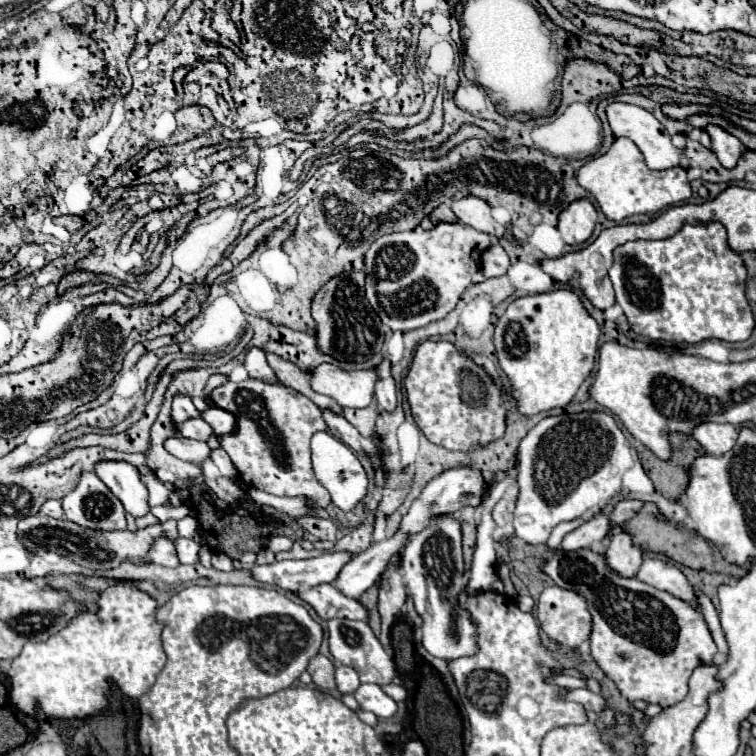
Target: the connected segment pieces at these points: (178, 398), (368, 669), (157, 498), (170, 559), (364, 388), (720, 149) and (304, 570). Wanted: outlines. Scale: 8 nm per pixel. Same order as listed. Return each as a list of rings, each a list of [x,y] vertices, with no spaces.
[[[176,394],[176,396],[172,398],[172,418],[174,418],[176,424],[184,422],[186,418],[198,416],[198,414],[200,414],[200,412],[194,408],[190,396],[186,396],[186,394]]]
[[[346,618],[328,620],[328,646],[330,646],[330,652],[336,660],[340,660],[344,666],[352,666],[358,672],[360,682],[388,684],[388,682],[392,682],[392,678],[396,674],[392,658],[380,646],[378,638],[372,634],[372,630],[366,622],[346,620]]]
[[[140,474],[140,480],[146,484],[146,488],[150,492],[150,498],[148,498],[150,506],[158,506],[158,504],[166,504],[168,502],[170,488],[166,484],[162,484],[154,474]]]
[[[156,538],[148,550],[148,558],[150,562],[154,564],[160,564],[160,566],[178,566],[178,558],[176,558],[176,550],[174,550],[174,544],[172,540],[166,540],[166,538]]]
[[[320,364],[310,370],[310,386],[314,392],[330,396],[340,406],[366,408],[374,396],[374,370],[342,370],[334,364]]]
[[[710,124],[706,130],[712,138],[712,150],[716,152],[720,164],[726,168],[734,168],[740,154],[744,152],[744,144],[736,136],[728,134],[724,128],[720,128],[716,124]]]
[[[324,552],[318,558],[308,560],[282,560],[272,564],[254,564],[250,574],[262,584],[280,586],[282,590],[296,592],[302,584],[316,586],[322,582],[334,582],[340,568],[350,560],[346,552]]]

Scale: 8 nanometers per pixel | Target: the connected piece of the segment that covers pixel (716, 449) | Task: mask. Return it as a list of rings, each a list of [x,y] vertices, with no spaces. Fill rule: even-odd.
[[[702,422],[692,430],[692,436],[700,442],[700,446],[714,456],[722,456],[728,452],[738,438],[738,428],[732,424],[720,422]]]

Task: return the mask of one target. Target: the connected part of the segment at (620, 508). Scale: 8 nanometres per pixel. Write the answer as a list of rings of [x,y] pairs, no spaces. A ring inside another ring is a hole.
[[[622,498],[622,500],[614,506],[614,512],[610,514],[612,526],[622,526],[624,522],[628,522],[628,518],[634,518],[634,516],[640,512],[640,506],[644,506],[642,500]]]

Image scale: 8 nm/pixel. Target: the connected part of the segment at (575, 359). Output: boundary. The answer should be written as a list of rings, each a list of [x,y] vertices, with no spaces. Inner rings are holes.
[[[570,288],[528,294],[508,304],[496,322],[494,344],[502,370],[512,382],[522,414],[566,406],[594,368],[600,326]]]

